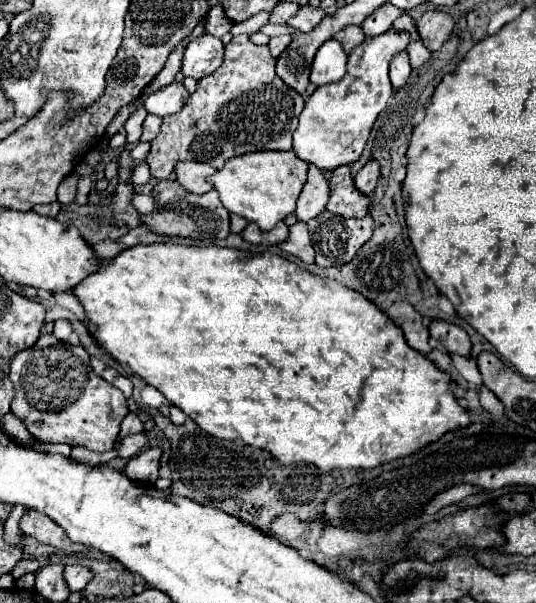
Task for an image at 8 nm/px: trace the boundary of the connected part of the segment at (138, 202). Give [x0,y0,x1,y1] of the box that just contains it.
[132,194,156,214]

